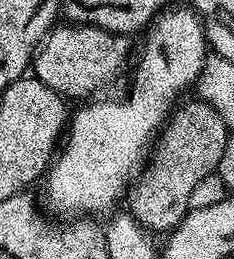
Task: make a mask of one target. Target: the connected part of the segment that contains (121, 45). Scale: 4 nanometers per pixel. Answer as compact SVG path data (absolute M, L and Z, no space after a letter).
M92 25L54 26L37 48L31 64L32 74L47 89L55 89L66 100L85 101L96 91L109 87L121 75L129 59L130 36L116 35Z

